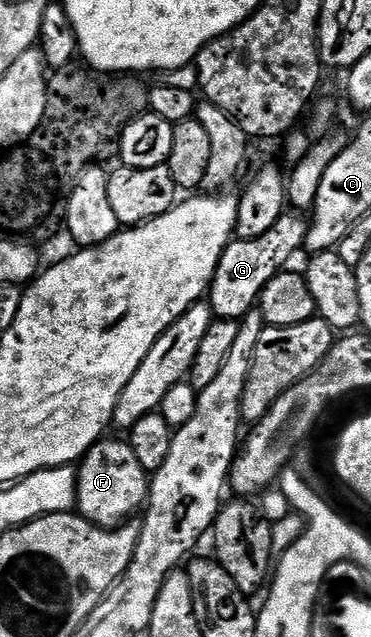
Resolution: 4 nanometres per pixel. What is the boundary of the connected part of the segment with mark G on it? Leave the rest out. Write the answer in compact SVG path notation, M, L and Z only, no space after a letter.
M287 211L280 219L276 219L272 231L264 231L264 235L256 239L231 240L220 255L220 263L208 290L208 304L213 309L215 318L227 317L238 321L257 306L258 297L266 284L289 266L286 264L298 248L301 250L305 246L307 224L305 216Z

